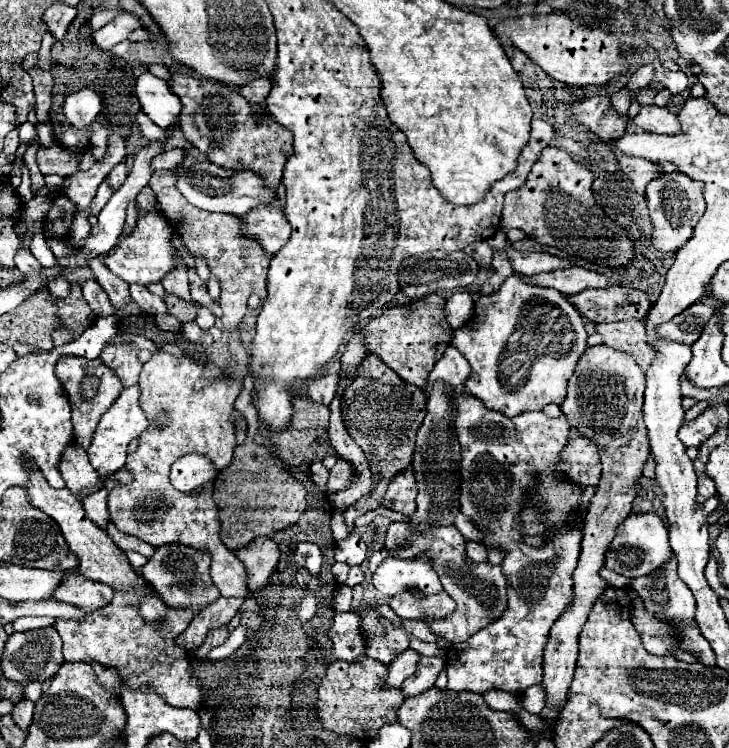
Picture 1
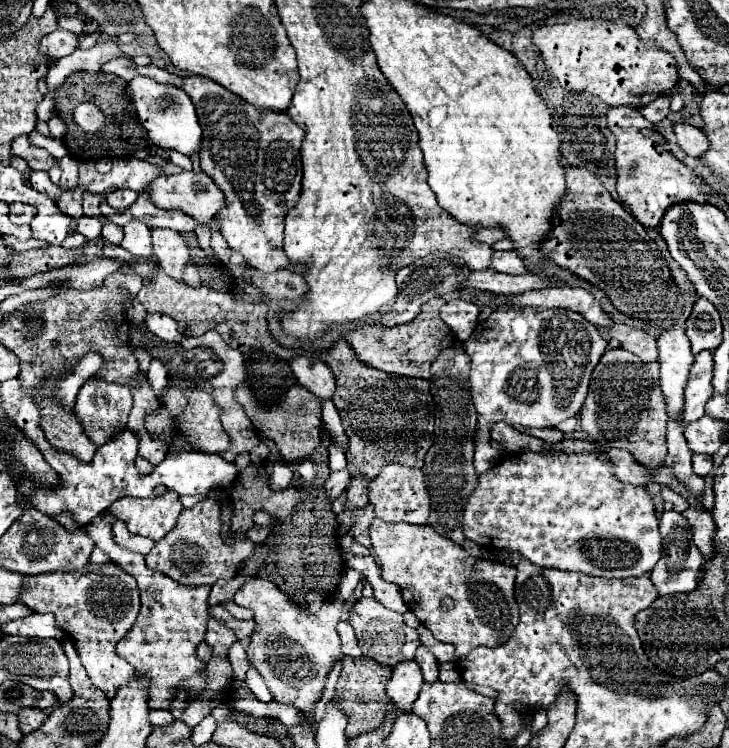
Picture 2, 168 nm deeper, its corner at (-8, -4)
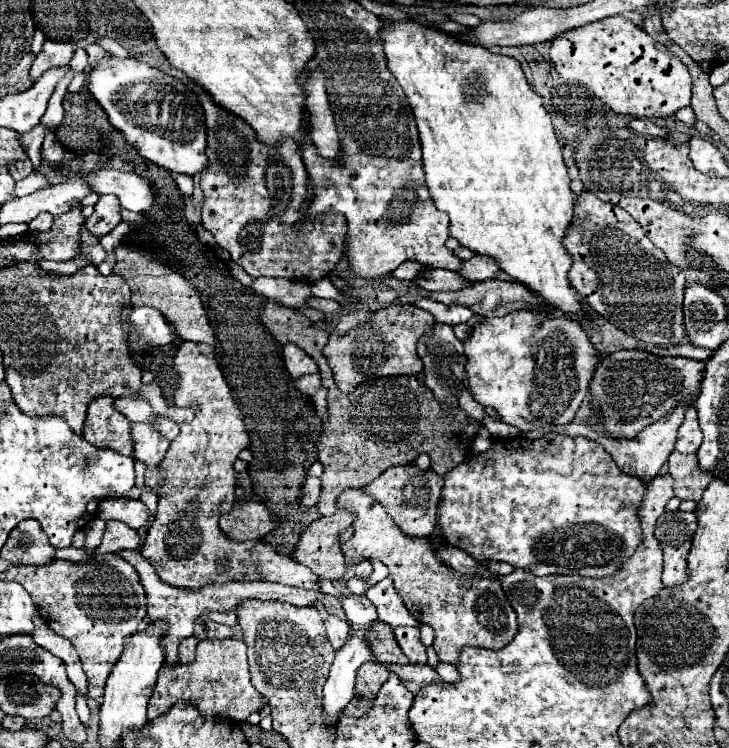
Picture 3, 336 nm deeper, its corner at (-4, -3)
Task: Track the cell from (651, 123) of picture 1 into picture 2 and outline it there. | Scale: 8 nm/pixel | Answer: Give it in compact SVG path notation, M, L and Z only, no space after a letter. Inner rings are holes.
M676 122L672 124L672 132L676 134L678 146L688 154L688 156L702 156L708 150L708 138L704 136L704 132L696 126L690 126L686 122Z

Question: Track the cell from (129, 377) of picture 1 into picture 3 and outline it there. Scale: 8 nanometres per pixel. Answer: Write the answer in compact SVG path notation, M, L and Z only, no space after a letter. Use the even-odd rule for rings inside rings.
M132 423L132 439L136 443L136 457L138 461L146 463L144 485L158 493L158 487L164 485L164 477L158 473L158 465L162 463L170 441L162 437L152 425L148 423Z

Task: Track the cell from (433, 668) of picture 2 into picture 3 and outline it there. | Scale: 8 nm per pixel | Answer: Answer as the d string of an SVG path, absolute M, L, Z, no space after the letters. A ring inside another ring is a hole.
M394 627L394 637L402 653L410 659L410 663L426 665L426 647L422 645L420 633L416 627Z

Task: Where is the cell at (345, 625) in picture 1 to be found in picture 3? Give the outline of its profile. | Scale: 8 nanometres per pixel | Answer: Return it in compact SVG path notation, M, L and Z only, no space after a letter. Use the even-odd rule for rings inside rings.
M326 617L324 621L324 627L326 627L326 633L328 633L328 639L330 639L330 645L334 647L334 651L338 651L346 639L348 639L348 623L340 617Z

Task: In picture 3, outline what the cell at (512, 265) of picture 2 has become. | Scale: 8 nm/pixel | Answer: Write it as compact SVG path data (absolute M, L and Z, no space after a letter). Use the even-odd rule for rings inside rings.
M472 257L468 261L462 261L460 269L456 273L460 273L460 277L468 279L468 281L484 281L484 279L494 279L498 273L498 265L494 259L488 257Z

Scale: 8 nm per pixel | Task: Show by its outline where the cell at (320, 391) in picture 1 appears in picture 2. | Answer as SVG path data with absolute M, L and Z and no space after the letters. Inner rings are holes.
M298 356L292 360L292 372L294 372L296 380L306 390L310 390L314 396L318 396L320 400L332 398L332 394L336 390L336 380L334 380L330 366L326 366L326 362L318 360L318 358Z

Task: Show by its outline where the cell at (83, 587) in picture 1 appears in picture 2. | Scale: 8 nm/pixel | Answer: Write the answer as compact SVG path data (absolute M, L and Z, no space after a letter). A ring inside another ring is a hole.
M90 562L82 574L78 570L28 576L24 588L26 592L22 604L26 604L30 610L50 612L56 616L56 624L76 642L76 650L92 684L112 700L116 690L134 676L134 668L126 660L118 658L114 646L132 628L140 612L136 580L120 570L114 562L104 566Z

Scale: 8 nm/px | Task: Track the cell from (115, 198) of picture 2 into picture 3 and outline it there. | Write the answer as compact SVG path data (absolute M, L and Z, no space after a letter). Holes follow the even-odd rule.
M100 195L96 203L96 211L86 219L86 227L94 237L104 237L108 235L118 223L122 221L120 217L120 203L114 195Z

